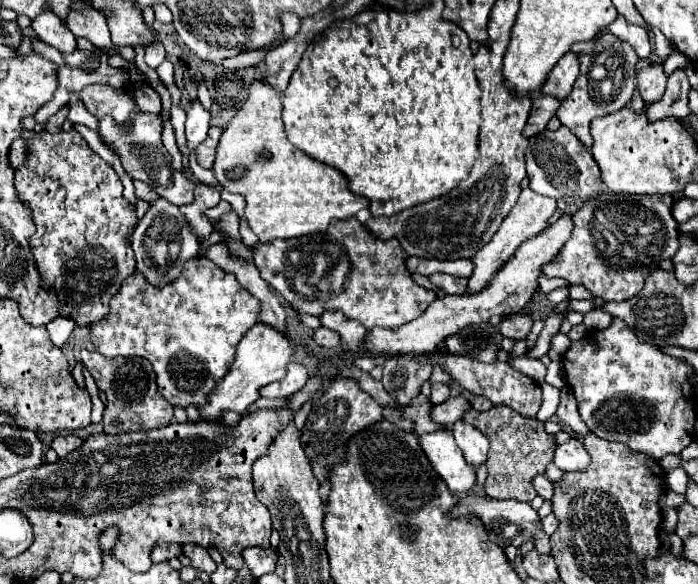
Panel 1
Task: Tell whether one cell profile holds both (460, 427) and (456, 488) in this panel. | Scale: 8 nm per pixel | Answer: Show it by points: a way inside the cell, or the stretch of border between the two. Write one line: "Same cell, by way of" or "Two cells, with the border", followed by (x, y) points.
Two cells, with the border (451, 429), (455, 442), (463, 451), (468, 465), (473, 465), (476, 469)

